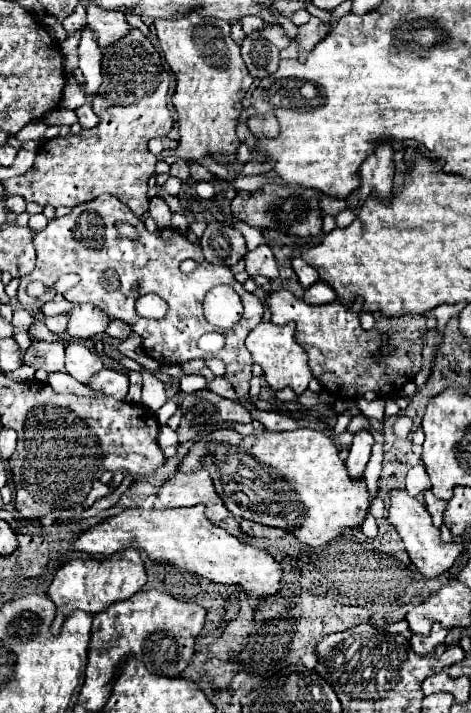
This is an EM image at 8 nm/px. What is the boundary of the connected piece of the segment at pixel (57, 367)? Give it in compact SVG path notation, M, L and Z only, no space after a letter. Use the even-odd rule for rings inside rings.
M31 342L25 350L23 364L33 368L43 368L47 372L61 372L65 366L65 346L57 342Z

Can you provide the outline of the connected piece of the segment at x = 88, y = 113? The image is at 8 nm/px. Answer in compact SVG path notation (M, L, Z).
M85 102L81 108L77 108L75 114L77 114L77 118L79 118L81 128L93 128L93 126L97 126L97 122L99 122L99 118L97 118L95 112L91 110L91 104L89 104L89 102Z

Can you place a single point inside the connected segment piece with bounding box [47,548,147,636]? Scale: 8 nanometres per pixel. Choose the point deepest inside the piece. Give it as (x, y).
(91, 585)

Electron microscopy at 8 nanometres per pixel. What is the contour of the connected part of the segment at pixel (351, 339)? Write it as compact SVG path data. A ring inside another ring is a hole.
M277 290L267 296L267 306L273 324L287 324L291 320L297 324L297 342L309 354L313 376L327 392L339 394L339 398L359 398L367 390L379 396L393 396L421 370L421 336L427 330L425 316L381 316L375 324L377 330L363 330L359 314L341 306L339 300L311 306L295 298L289 290Z

